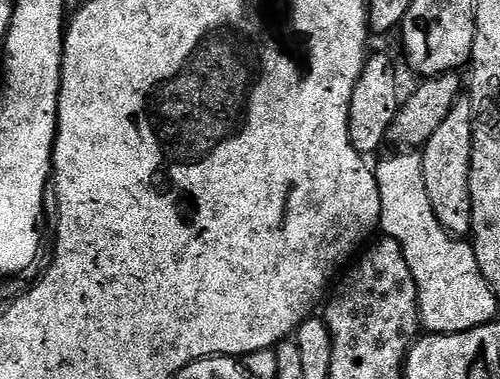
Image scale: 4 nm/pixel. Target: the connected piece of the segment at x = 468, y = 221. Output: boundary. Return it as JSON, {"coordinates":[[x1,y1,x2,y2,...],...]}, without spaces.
{"coordinates":[[463,97,452,105,445,121,440,121,440,129,421,148,424,185,428,189,428,201,432,201,435,217,444,225,448,234,466,237,472,229,472,185,470,166,474,152,474,110,469,98]]}

